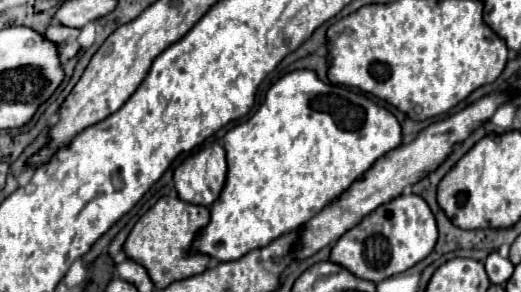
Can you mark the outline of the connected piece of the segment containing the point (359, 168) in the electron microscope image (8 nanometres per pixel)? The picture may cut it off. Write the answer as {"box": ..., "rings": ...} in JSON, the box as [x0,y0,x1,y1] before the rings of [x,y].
{"box":[194,69,402,261],"rings":[[[298,69],[278,79],[266,93],[260,109],[246,123],[236,125],[224,137],[228,177],[220,197],[212,203],[210,223],[194,241],[200,253],[220,261],[234,261],[248,251],[274,241],[304,225],[326,205],[344,195],[380,157],[402,145],[398,119],[370,97],[344,87],[332,87],[318,79],[312,69]]]}

